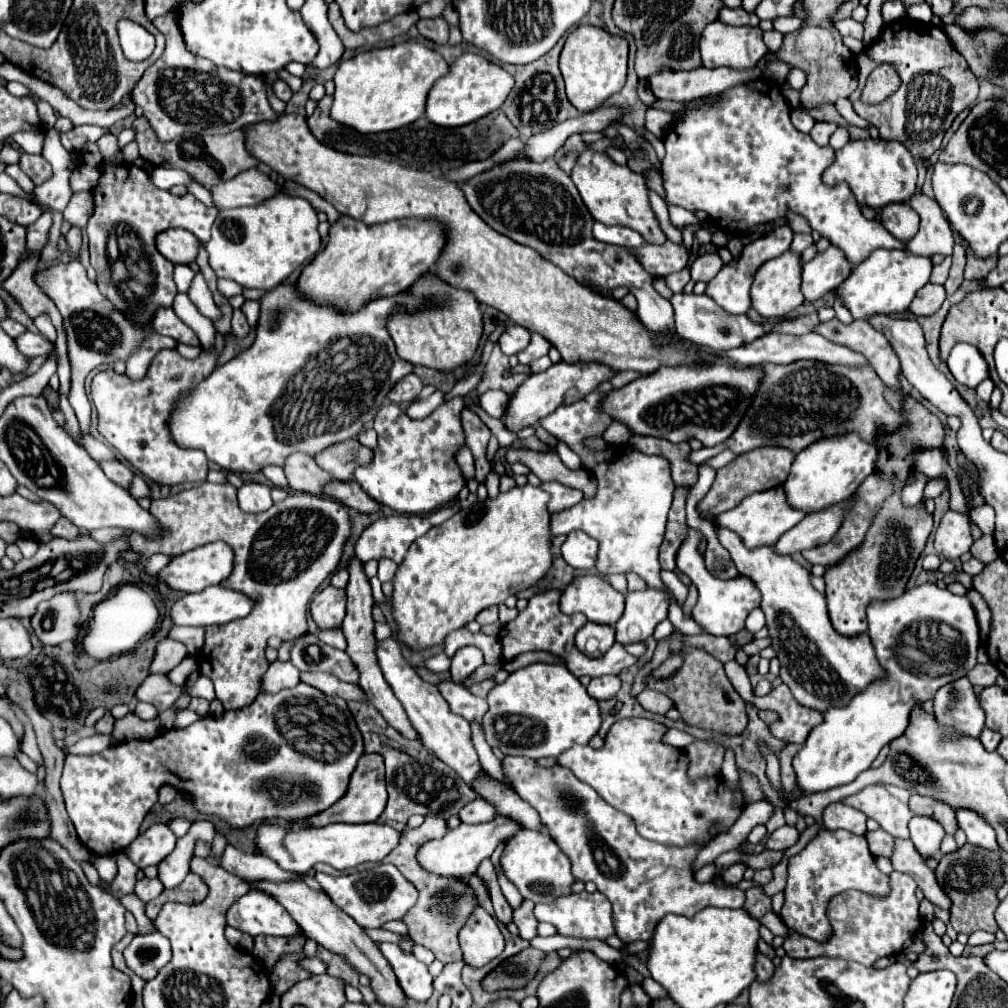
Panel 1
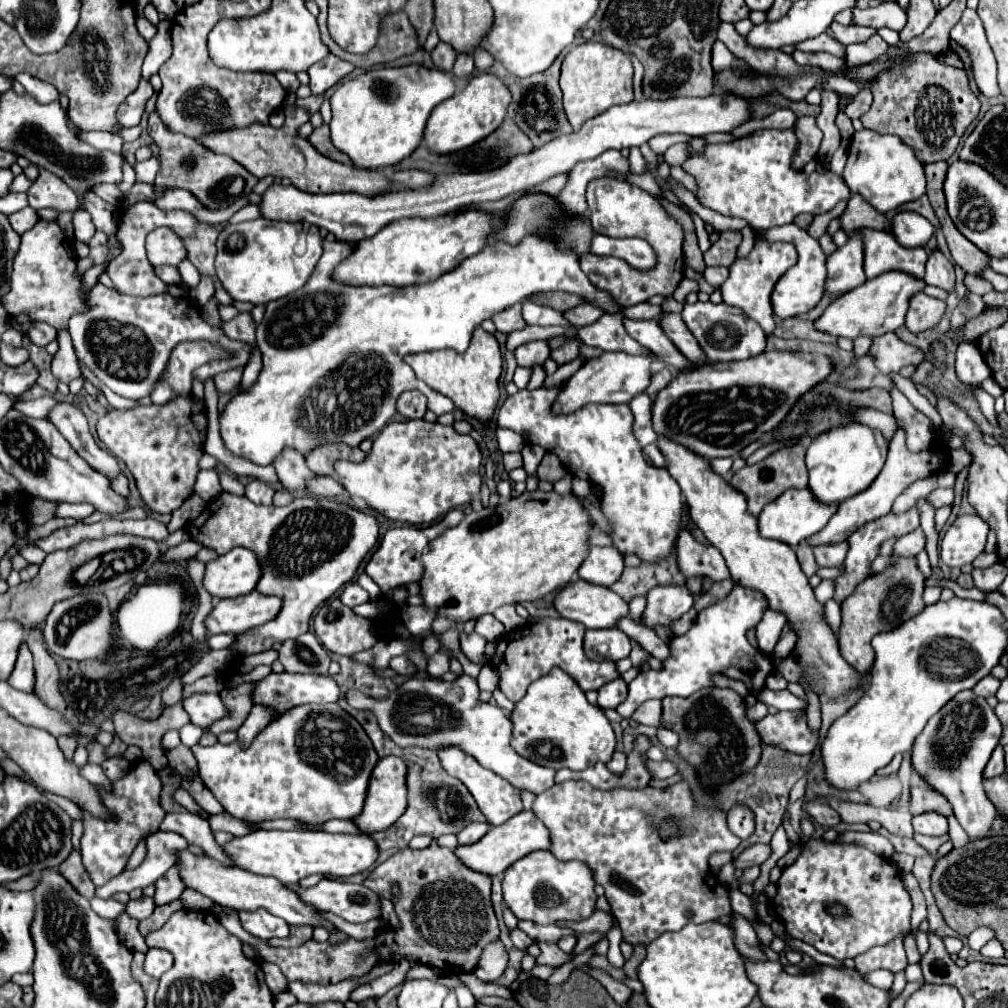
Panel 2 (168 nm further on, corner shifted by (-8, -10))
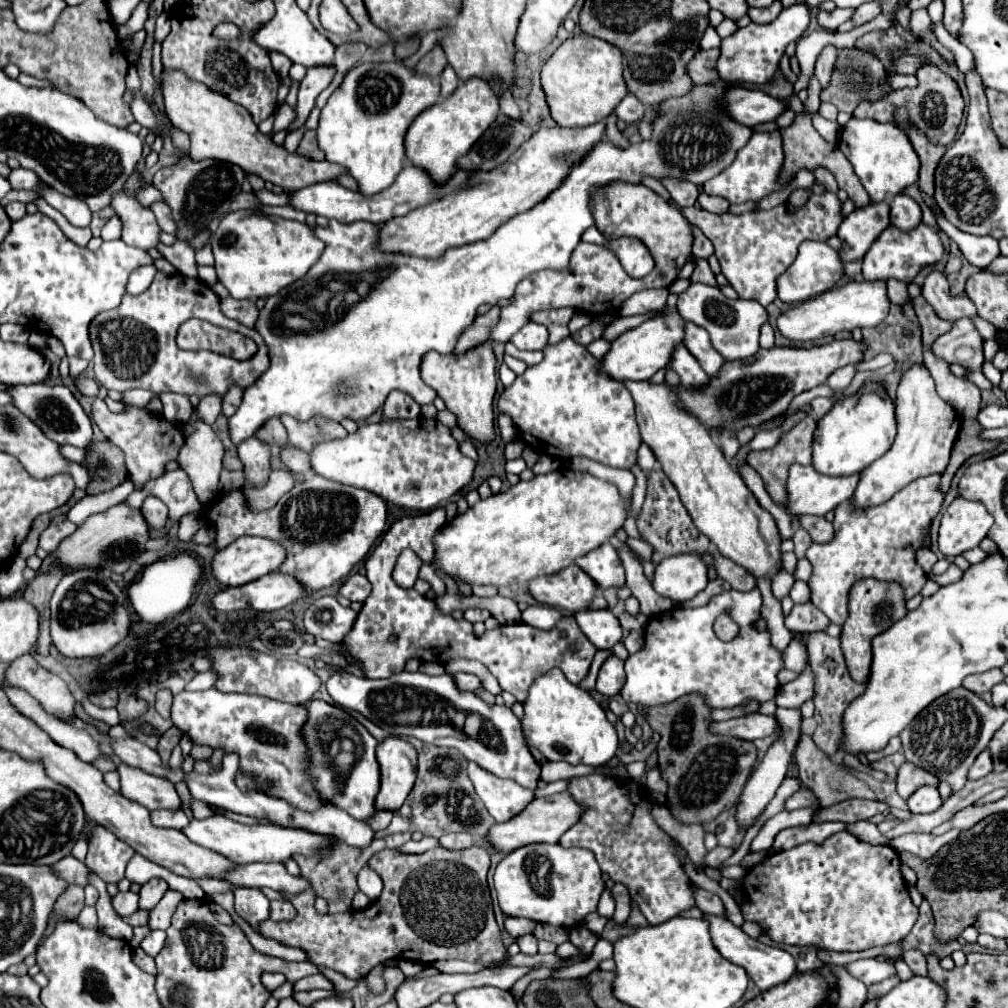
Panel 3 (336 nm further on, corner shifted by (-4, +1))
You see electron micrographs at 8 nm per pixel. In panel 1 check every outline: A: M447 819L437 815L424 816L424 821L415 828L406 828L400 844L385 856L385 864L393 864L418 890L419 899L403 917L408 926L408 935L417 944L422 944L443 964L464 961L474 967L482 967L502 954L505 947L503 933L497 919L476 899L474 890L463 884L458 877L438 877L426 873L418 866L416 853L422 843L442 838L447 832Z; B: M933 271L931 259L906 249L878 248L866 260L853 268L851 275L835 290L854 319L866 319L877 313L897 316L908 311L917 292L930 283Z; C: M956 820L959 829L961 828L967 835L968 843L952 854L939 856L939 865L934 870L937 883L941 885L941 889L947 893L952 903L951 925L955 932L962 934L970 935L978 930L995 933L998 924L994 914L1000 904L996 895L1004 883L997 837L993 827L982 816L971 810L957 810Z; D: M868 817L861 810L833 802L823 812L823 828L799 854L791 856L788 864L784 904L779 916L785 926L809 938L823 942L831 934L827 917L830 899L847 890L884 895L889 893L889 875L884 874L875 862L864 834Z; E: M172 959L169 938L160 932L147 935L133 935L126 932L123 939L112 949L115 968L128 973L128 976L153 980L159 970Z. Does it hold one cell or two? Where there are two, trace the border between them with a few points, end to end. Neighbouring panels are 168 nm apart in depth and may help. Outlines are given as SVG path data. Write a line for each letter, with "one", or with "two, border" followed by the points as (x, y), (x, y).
A: two, border (478, 903), (457, 933), (457, 941), (463, 960)
B: one
C: two, border (967, 843), (988, 850), (998, 849)
D: two, border (823, 827), (827, 829), (842, 828), (855, 834), (863, 835)
E: two, border (134, 936), (122, 952), (125, 964), (133, 975)

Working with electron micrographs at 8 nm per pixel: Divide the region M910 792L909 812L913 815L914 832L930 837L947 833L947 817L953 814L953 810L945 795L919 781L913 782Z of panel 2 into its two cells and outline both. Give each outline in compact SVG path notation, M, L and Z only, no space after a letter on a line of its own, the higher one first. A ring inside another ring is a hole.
M913 782L910 792L911 808L909 808L909 812L913 816L925 812L938 812L945 817L953 814L951 804L945 795L940 794L934 788L930 788L926 783Z
M925 812L918 816L913 816L912 827L914 832L930 837L938 837L949 831L947 817L938 812Z

